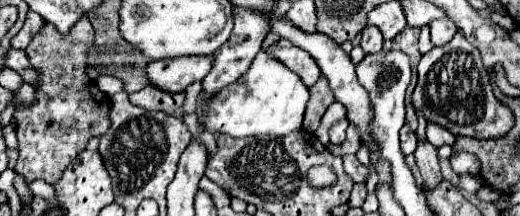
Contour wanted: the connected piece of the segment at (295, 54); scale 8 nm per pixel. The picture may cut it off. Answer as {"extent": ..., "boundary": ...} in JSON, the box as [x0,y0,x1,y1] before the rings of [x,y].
{"extent":[273,46,323,86],"boundary":[[[297,46],[277,48],[273,54],[275,54],[275,58],[281,60],[289,70],[293,70],[295,74],[299,74],[301,80],[303,80],[307,86],[313,86],[313,84],[323,76],[321,70],[319,70],[319,66],[317,66],[317,62],[313,62],[313,58],[311,58],[305,50],[297,48]]]}

